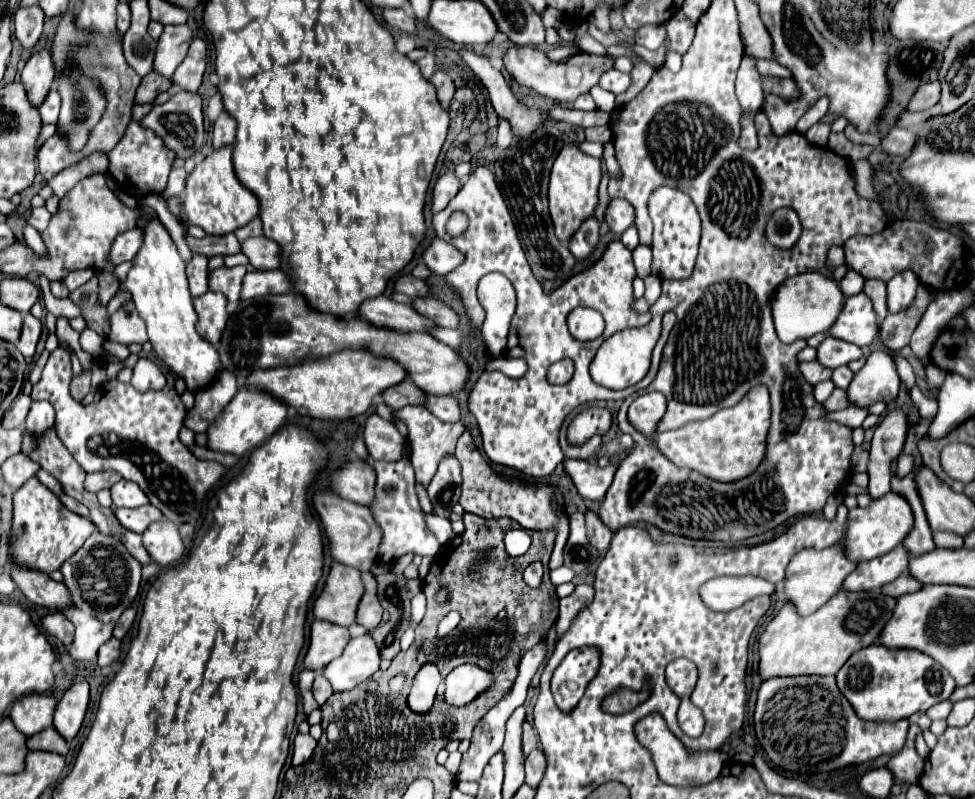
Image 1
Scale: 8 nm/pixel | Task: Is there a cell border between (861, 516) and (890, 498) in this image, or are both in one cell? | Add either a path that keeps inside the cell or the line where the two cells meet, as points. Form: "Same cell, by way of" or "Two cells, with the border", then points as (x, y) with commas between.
Same cell, by way of (865, 521), (886, 522)

